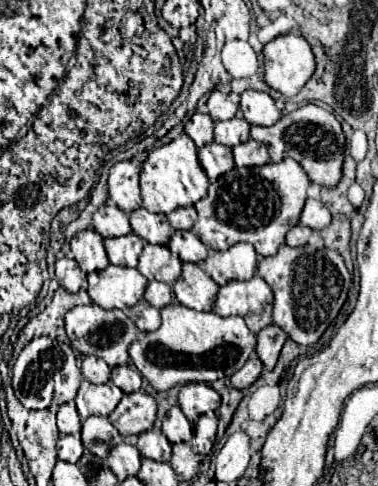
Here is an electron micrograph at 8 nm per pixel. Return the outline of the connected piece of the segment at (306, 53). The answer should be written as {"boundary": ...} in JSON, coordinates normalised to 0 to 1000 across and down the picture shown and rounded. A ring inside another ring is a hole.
{"boundary":[[[746,70],[698,95],[704,173],[757,202],[788,193],[831,144],[825,99],[794,70]]]}

